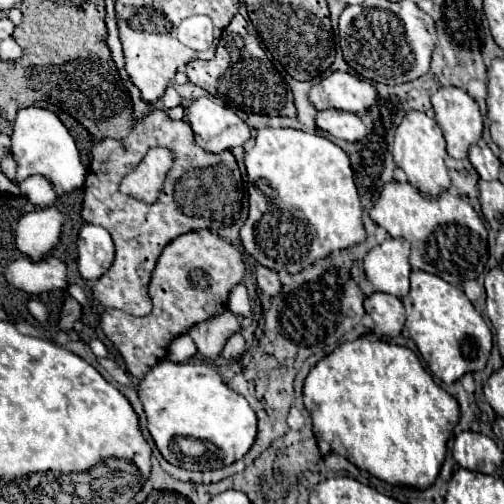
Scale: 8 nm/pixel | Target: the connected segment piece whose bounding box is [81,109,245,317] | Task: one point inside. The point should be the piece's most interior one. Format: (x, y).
(202, 191)

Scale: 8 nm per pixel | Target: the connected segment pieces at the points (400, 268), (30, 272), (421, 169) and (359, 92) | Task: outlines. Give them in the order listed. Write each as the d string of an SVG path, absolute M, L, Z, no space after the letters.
M389 237L365 255L363 267L375 291L395 297L409 293L409 241Z
M24 255L15 259L7 267L5 279L13 287L33 295L39 295L51 289L65 289L67 285L65 263L51 255L39 261L31 261Z
M409 111L401 125L395 131L395 143L393 143L393 157L395 163L405 171L407 181L415 185L423 195L435 197L441 191L447 191L451 185L447 167L445 167L445 139L435 119L427 117L423 111Z
M335 71L311 87L309 101L317 111L341 109L361 115L377 101L377 91L367 79Z

